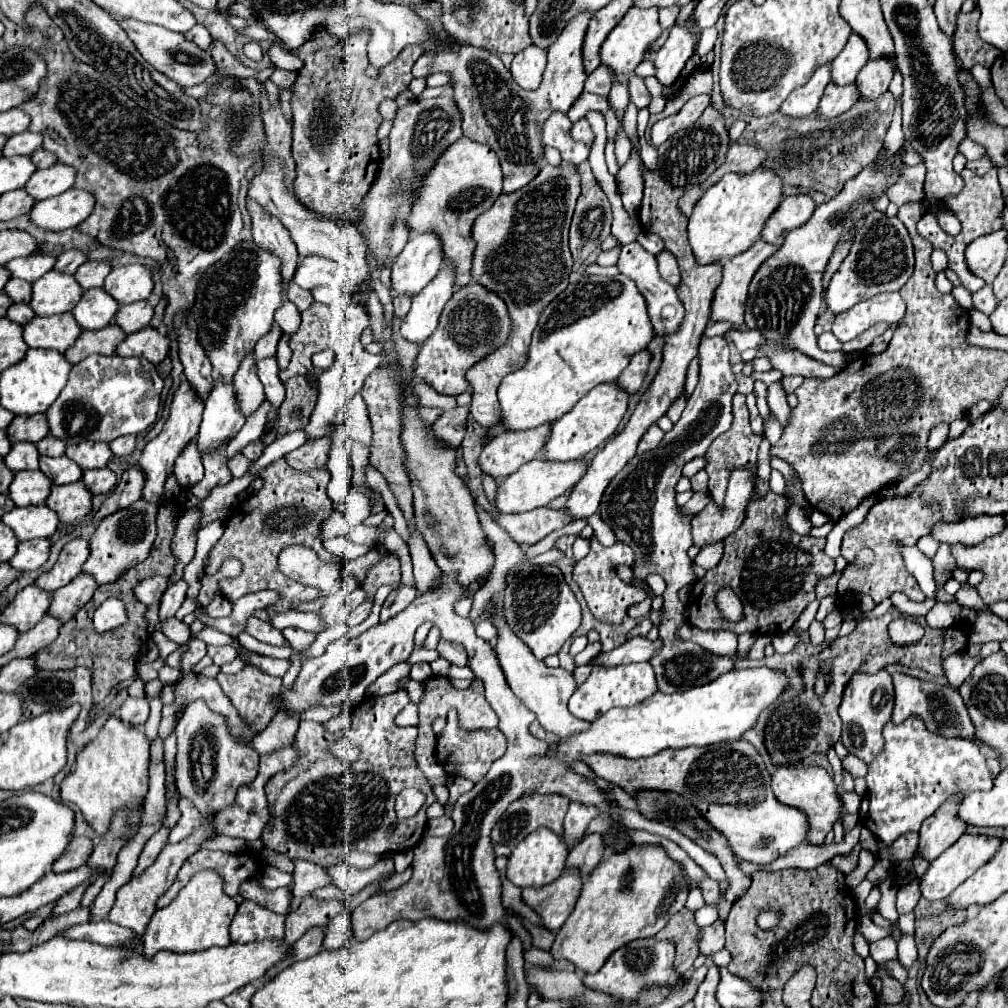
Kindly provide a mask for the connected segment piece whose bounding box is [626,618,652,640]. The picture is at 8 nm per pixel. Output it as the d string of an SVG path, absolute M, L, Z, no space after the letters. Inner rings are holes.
M644 618L642 622L638 622L630 632L628 632L628 640L632 640L632 638L636 638L636 636L646 636L648 632L650 632L650 628L652 628L652 622L650 622L650 618Z

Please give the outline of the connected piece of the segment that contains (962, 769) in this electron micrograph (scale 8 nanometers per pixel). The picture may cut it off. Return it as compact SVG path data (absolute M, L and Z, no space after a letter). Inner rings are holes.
M910 716L904 724L886 722L884 750L868 766L868 792L860 806L862 824L884 844L906 832L918 832L920 824L952 794L990 790L992 778L980 746L968 738L946 738L924 728L924 720Z

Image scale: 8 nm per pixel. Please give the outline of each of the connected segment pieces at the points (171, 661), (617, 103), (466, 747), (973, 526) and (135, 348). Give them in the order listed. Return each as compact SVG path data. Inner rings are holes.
M182 644L182 646L178 646L178 650L174 650L174 652L166 658L166 664L168 664L168 666L180 670L180 680L186 676L186 674L182 672L182 656L186 654L186 650L188 650L188 644Z
M609 69L609 72L614 78L614 82L612 82L612 90L608 94L608 102L610 102L610 108L614 108L618 112L618 116L622 116L622 112L628 104L628 88L612 70Z
M454 710L448 712L446 726L436 738L436 758L438 758L440 766L444 768L444 772L448 776L462 776L472 782L480 782L486 776L490 764L504 752L506 752L506 738L500 730L496 730L496 728L480 730L480 736L468 736L464 730L458 728L458 718L456 718Z
M1002 514L964 516L964 520L956 520L952 524L936 524L936 528L932 528L930 536L936 538L938 542L946 542L946 544L960 542L960 544L972 546L988 536L1002 532L1004 526L1006 526L1006 520Z
M144 328L140 332L126 336L126 340L118 344L116 356L124 356L124 358L136 356L152 364L158 364L166 358L168 350L170 350L170 340L164 334L160 334L154 328Z

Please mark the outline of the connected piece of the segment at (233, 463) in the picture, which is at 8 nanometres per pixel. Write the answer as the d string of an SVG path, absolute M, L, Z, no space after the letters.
M237 454L234 456L234 458L228 462L232 478L239 478L243 476L248 471L250 464L252 464L252 461L248 460L242 454Z

